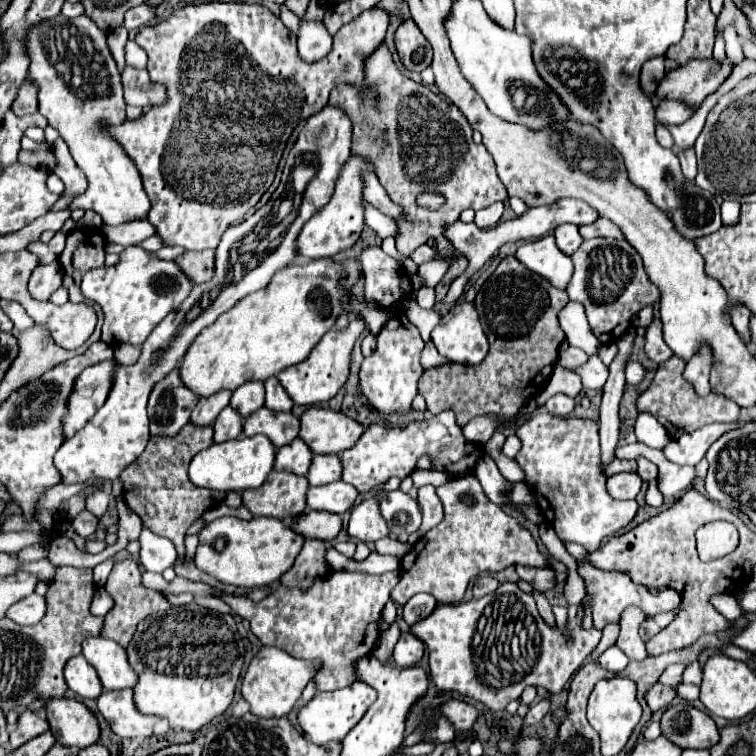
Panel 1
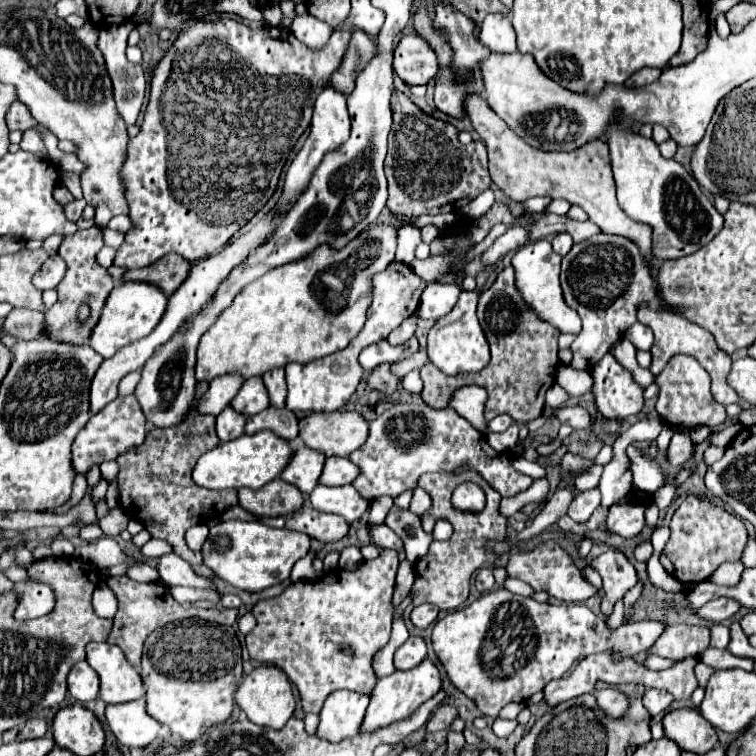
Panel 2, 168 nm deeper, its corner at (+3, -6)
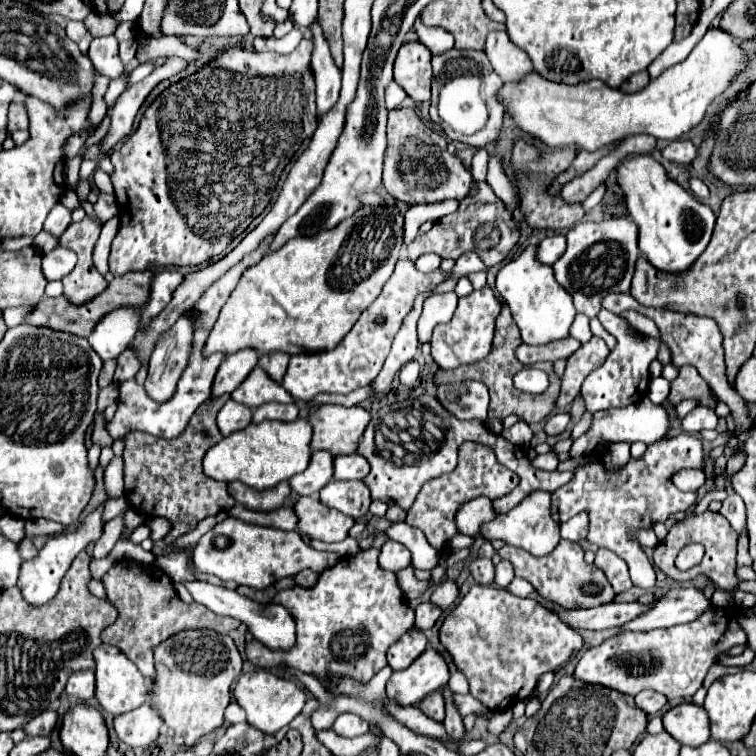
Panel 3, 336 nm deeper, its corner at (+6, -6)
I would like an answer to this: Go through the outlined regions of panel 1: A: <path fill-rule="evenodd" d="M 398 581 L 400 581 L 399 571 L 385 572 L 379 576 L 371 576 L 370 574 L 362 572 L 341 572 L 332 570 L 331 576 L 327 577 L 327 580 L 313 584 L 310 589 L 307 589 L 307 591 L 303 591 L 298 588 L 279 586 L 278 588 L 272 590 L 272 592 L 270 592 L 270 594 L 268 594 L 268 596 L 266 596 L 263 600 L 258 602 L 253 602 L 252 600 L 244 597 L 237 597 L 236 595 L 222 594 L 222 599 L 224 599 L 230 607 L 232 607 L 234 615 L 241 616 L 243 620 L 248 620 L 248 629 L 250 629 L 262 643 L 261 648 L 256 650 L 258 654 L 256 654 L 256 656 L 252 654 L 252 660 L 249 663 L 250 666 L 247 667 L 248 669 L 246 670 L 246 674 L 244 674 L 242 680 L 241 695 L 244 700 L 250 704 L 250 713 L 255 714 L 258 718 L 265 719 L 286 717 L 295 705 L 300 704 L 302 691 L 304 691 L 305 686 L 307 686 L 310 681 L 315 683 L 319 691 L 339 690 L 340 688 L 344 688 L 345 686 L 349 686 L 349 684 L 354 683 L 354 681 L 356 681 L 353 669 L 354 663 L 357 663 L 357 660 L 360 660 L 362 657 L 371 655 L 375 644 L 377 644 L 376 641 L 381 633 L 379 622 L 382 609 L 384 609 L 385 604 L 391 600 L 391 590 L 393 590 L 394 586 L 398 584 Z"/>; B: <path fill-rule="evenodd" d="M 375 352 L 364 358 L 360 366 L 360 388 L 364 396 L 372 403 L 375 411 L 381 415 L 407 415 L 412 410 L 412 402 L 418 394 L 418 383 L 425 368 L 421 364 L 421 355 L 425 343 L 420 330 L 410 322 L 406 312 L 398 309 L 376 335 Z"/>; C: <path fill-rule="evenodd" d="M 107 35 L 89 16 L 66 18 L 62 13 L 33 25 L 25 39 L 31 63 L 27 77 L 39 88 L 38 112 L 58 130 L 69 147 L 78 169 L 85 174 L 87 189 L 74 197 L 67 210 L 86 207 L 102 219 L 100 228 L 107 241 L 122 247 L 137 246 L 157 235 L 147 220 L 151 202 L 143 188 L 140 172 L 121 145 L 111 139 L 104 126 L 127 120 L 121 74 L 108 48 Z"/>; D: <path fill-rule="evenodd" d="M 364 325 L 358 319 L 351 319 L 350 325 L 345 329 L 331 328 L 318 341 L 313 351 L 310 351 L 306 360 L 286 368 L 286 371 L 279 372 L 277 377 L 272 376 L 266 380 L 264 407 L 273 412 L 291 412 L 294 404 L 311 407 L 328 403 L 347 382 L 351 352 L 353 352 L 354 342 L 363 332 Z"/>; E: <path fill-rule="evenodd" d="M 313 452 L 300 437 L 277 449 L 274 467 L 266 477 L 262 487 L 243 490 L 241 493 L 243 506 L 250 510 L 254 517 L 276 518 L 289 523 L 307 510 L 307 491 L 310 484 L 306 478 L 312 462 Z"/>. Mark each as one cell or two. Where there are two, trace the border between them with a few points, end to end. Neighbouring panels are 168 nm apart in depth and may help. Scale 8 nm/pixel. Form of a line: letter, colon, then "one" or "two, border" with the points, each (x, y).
A: two, border (262, 645), (278, 647), (293, 657), (317, 661), (319, 667), (314, 673), (313, 680)
B: one
C: two, border (146, 219), (126, 221), (115, 226), (103, 225)
D: two, border (277, 376), (279, 384), (294, 403)
E: two, border (273, 469), (289, 472), (305, 477)

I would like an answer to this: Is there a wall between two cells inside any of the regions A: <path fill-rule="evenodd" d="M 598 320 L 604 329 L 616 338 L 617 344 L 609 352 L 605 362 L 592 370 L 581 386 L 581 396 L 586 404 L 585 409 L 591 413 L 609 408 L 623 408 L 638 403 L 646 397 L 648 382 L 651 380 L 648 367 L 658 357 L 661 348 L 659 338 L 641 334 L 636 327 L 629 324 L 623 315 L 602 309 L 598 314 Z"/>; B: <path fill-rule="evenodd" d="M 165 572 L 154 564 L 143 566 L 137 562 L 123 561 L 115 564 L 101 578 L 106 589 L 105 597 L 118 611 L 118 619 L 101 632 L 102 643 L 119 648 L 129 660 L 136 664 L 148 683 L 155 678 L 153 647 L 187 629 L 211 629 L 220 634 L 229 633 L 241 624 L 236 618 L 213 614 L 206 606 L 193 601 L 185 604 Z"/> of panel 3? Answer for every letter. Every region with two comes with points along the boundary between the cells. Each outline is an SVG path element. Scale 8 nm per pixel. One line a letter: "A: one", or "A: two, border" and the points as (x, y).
A: one
B: one

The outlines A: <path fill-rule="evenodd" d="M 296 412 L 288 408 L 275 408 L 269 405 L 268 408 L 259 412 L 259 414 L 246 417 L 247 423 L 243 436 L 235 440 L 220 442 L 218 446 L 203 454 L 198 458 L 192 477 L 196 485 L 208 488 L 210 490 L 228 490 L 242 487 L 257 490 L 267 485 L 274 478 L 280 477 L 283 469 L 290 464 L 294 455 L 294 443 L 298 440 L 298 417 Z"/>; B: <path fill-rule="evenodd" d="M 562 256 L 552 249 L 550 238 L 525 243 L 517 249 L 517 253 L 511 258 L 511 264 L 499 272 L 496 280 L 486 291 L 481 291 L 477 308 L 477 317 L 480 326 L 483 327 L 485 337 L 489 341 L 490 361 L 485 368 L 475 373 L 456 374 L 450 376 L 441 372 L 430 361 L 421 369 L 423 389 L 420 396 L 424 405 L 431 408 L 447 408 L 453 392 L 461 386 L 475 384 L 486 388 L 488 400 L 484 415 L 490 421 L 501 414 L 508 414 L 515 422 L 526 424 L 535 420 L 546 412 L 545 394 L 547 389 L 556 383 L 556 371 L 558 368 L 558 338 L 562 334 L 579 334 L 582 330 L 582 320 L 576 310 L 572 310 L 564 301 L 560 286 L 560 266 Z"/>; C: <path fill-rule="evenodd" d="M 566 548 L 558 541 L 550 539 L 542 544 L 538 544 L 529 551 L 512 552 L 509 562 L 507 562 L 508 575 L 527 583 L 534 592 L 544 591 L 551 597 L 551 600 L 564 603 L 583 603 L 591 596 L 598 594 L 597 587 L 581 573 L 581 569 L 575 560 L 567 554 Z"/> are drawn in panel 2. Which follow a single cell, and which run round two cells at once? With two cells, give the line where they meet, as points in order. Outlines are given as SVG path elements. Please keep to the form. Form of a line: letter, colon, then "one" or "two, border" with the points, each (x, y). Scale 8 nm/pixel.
A: two, border (244, 434), (269, 429), (293, 443)
B: two, border (510, 264), (514, 273), (514, 285), (522, 301), (540, 319), (551, 323), (560, 332)
C: one

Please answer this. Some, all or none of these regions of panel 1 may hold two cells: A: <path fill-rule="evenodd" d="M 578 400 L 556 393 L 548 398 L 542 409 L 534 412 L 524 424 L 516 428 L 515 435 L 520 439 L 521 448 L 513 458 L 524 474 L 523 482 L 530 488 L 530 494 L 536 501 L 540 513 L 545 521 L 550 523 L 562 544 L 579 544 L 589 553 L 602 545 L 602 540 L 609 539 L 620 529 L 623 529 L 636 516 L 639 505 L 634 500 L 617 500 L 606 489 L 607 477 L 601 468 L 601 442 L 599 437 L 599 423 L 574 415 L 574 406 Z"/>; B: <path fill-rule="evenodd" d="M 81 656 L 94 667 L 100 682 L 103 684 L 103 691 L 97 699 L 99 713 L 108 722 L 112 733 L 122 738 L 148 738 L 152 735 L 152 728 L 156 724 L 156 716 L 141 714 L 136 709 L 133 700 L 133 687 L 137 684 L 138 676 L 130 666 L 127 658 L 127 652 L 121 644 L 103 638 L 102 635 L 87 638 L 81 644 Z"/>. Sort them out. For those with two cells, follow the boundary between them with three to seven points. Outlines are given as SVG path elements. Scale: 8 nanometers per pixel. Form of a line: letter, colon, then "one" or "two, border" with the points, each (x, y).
A: two, border (541, 409), (553, 415), (574, 415)
B: two, border (132, 688), (124, 687), (122, 689), (106, 689), (103, 691)

